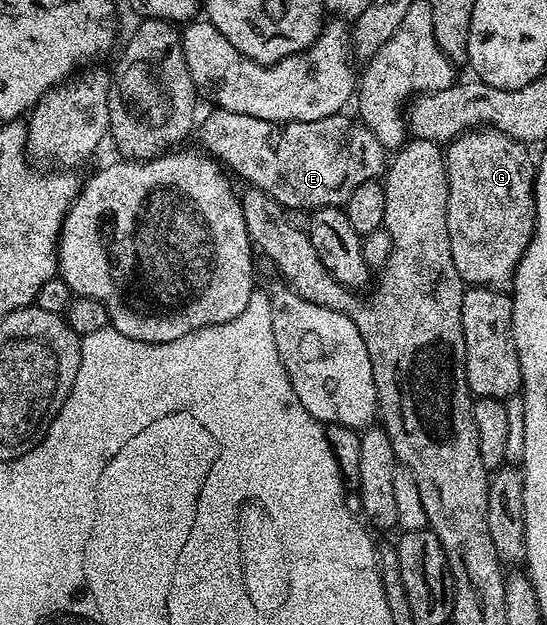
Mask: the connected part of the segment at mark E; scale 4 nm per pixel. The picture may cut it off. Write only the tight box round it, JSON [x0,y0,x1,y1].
[199,109,387,213]

